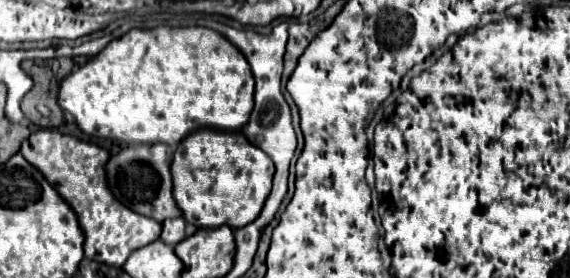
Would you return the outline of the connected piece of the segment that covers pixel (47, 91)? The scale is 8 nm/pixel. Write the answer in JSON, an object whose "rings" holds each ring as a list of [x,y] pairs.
{"rings":[[[54,58],[54,60],[24,60],[22,68],[32,76],[34,86],[22,100],[24,116],[38,128],[58,128],[64,122],[64,110],[58,104],[58,88],[64,74],[70,72],[68,68],[70,58]]]}

